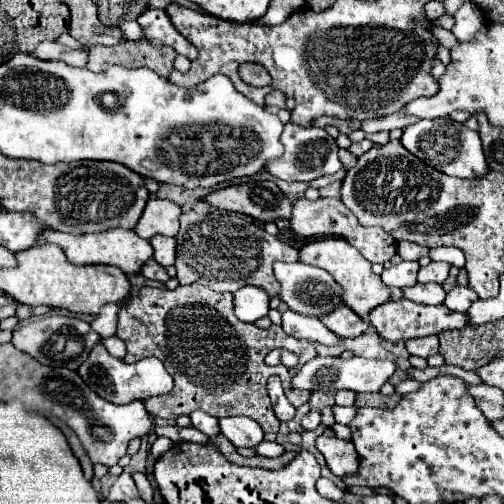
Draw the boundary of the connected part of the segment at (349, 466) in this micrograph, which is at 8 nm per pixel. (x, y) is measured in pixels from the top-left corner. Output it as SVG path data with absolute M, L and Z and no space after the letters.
M319 436L317 438L317 448L323 454L329 470L335 476L345 476L345 474L355 474L359 466L359 454L353 446L353 442L339 440L339 438L327 438Z

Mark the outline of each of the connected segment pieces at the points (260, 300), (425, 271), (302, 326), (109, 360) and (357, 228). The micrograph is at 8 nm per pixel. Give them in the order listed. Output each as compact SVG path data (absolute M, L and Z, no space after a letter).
M243 286L233 292L235 316L243 322L255 322L269 312L269 296L253 286Z
M431 262L429 266L425 266L425 268L419 270L417 282L421 282L421 284L427 284L427 282L443 284L447 280L447 276L449 276L449 268L451 266L445 264L445 262Z
M285 310L283 312L283 320L281 320L281 328L295 338L305 338L323 346L335 346L341 342L339 336L335 336L331 330L327 330L327 326L317 320L317 318L303 318L301 314L295 314L293 310Z
M97 342L93 346L89 358L81 364L81 368L77 372L83 378L83 382L95 394L99 394L101 398L105 398L107 402L113 402L113 404L129 404L133 400L147 400L151 396L169 394L171 388L173 388L173 378L169 376L169 372L161 364L161 360L143 358L143 360L135 362L135 364L127 364L127 362L111 356L101 342Z
M301 198L293 204L293 218L291 218L291 228L295 234L303 238L325 238L325 236L335 236L347 240L351 246L355 246L369 262L389 262L391 256L397 252L395 240L381 228L363 228L353 212L335 198L317 198L317 200L307 200Z

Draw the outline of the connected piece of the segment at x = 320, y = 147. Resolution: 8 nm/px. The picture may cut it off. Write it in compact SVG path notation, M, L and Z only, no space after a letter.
M293 122L285 124L285 130L281 134L281 142L285 146L285 152L283 156L275 158L275 160L269 160L265 164L265 172L273 174L275 178L279 180L287 180L287 182L311 182L319 176L325 176L325 174L335 174L339 168L341 168L341 162L337 158L337 144L335 140L323 130L323 128L303 128L303 126L297 126Z

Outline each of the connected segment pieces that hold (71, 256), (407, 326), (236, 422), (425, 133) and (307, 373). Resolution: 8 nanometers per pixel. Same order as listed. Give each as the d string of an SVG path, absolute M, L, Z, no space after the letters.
M125 228L105 230L105 232L99 232L99 234L79 234L79 236L77 234L63 234L63 232L45 230L39 236L45 242L57 244L65 252L67 260L71 264L77 264L77 266L85 266L85 264L107 264L107 266L121 268L125 274L135 274L153 256L153 248L151 248L149 240L143 240L133 230L125 230Z
M407 298L395 300L395 302L385 302L377 308L373 308L369 312L369 322L375 326L377 334L389 342L399 342L399 340L411 340L411 338L419 338L419 336L431 336L431 334L439 334L441 330L457 330L463 328L467 324L467 316L465 314L457 314L451 312L449 308L445 308L443 304L439 306L425 306L425 304L417 304L411 302Z
M231 416L231 418L221 418L219 420L221 434L235 446L247 446L255 448L259 442L263 442L263 430L261 426L247 418L247 416Z
M451 118L439 120L419 120L417 124L409 126L403 136L401 144L415 154L425 164L437 168L439 172L455 178L483 178L489 168L485 162L485 154L481 150L481 140L477 138L475 130L469 130L465 124L459 124Z
M317 356L297 370L291 384L297 390L309 390L309 392L317 392L317 390L379 392L379 388L391 378L393 372L395 372L395 364L391 360L369 360L369 358L359 358L359 356L351 356L351 358L343 360L343 358Z

